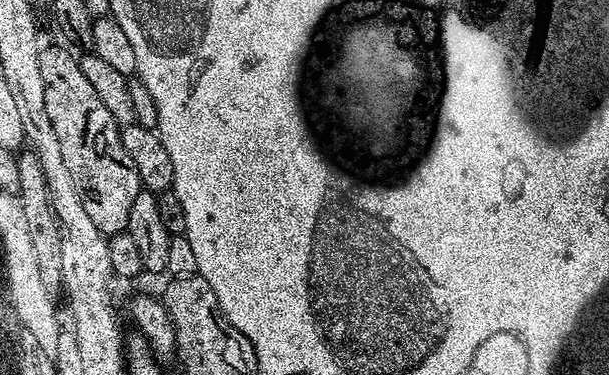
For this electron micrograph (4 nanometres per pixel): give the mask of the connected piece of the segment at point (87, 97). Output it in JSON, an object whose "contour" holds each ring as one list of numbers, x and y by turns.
{"contour":[[61,45,44,46,39,55,39,71,43,74,43,99,47,103,47,119,59,138,59,152,67,162,67,171,79,191,91,223,99,227,106,238,124,233,129,228,131,203,143,191,139,171,131,163,131,155,123,151,121,129,107,111,107,106,95,95,95,87,83,75,80,60,73,57,72,48]]}

